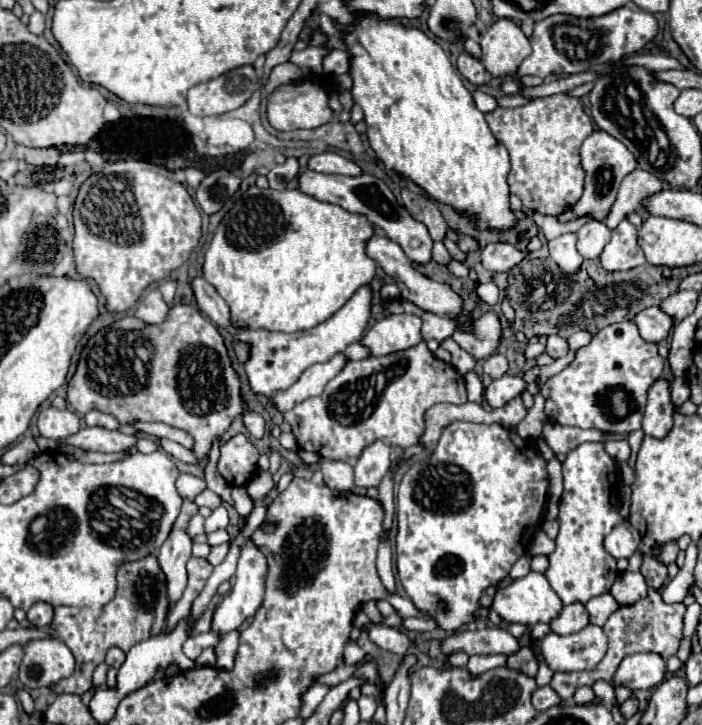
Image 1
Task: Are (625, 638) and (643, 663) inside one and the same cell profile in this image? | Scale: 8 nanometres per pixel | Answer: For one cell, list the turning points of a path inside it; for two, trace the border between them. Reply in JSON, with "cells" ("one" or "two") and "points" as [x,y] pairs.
{"cells":"two","points":[[611,683],[612,675],[615,675],[621,660],[625,656],[652,652],[659,654],[666,661]]}

